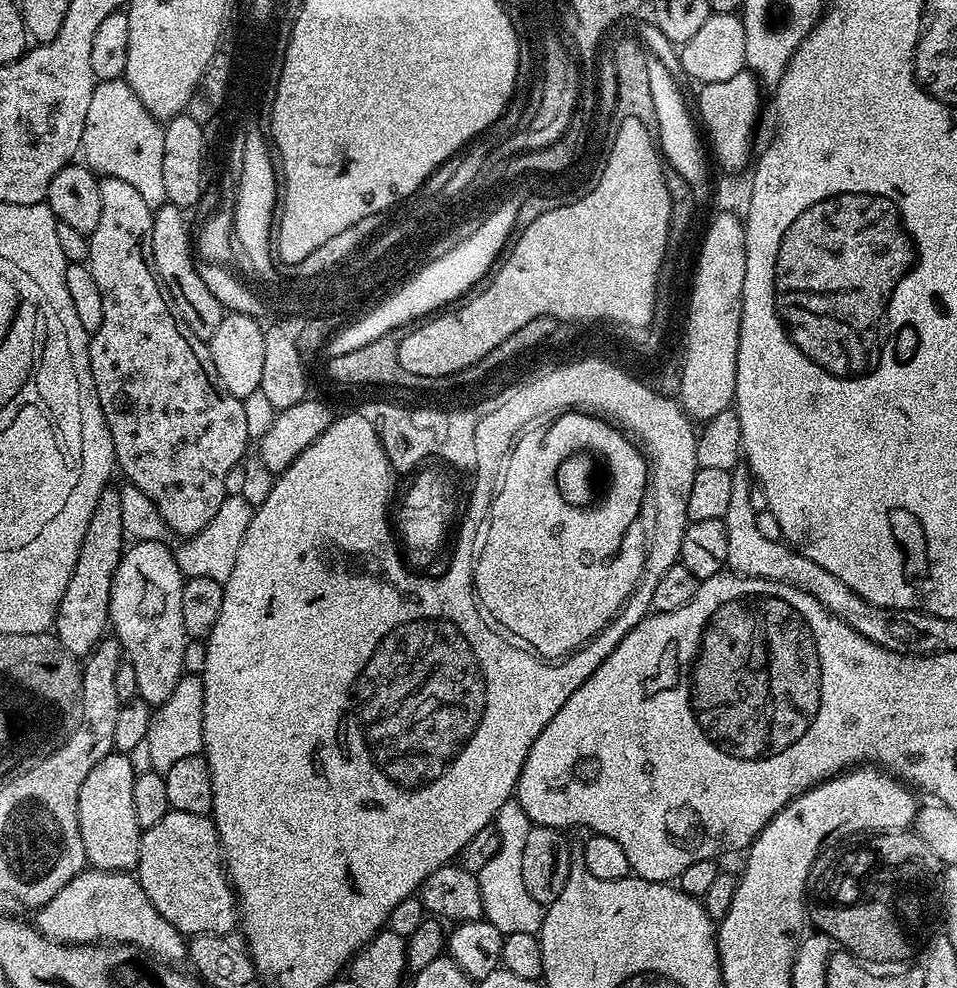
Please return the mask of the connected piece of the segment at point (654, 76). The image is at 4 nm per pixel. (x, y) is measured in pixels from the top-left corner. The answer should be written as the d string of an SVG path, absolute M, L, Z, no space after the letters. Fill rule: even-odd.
M651 54L646 58L646 66L649 67L650 90L654 94L654 114L656 115L654 126L658 131L659 151L667 167L678 170L678 174L682 174L682 178L690 182L692 193L698 198L704 198L708 192L708 164L704 161L705 145L694 123L693 113L692 116L688 113L688 104L680 93L681 81L675 80L670 70L666 70L666 66L662 66L662 62L658 62L658 58L654 58ZM692 120L694 125L692 125ZM700 140L702 145L700 145Z

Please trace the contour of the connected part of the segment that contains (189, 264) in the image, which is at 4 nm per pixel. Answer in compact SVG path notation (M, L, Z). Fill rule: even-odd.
M166 203L152 213L154 234L152 249L154 250L154 268L160 283L170 297L175 309L179 312L186 326L198 334L198 338L210 341L214 338L214 330L222 326L222 318L226 309L220 305L218 298L210 294L206 282L202 282L202 274L194 255L194 236L188 233L188 220L185 209Z

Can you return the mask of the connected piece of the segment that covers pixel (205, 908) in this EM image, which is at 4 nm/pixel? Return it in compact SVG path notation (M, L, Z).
M169 810L162 822L154 822L154 826L143 829L140 833L140 860L136 863L134 875L142 890L146 890L146 898L154 902L154 910L158 910L158 914L162 914L162 918L166 918L166 922L170 922L170 926L177 928L185 937L198 934L228 936L231 928L237 927L236 893L230 887L220 835L208 816Z

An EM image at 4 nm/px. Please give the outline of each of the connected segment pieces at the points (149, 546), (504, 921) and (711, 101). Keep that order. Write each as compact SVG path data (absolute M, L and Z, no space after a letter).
M161 540L133 543L119 562L111 584L109 623L137 675L139 697L151 706L165 705L181 683L188 635L182 622L185 577L173 549Z
M515 798L507 800L496 811L494 827L500 836L500 845L494 858L478 873L482 902L483 919L489 920L505 936L510 934L537 934L544 921L545 905L539 904L526 890L526 881L522 879L522 853L526 847L526 838L534 827L532 819L526 814Z
M745 70L734 74L732 78L726 78L724 82L710 82L699 89L698 120L702 128L704 123L703 131L706 133L707 143L710 148L712 143L716 160L724 168L749 167L750 157L753 155L752 127L755 126L756 115L760 112L760 87L761 81L751 71Z

